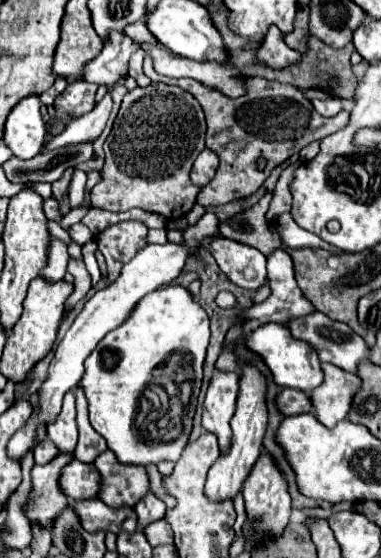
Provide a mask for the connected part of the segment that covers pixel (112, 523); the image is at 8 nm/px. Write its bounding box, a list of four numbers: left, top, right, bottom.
[71,498,137,532]

